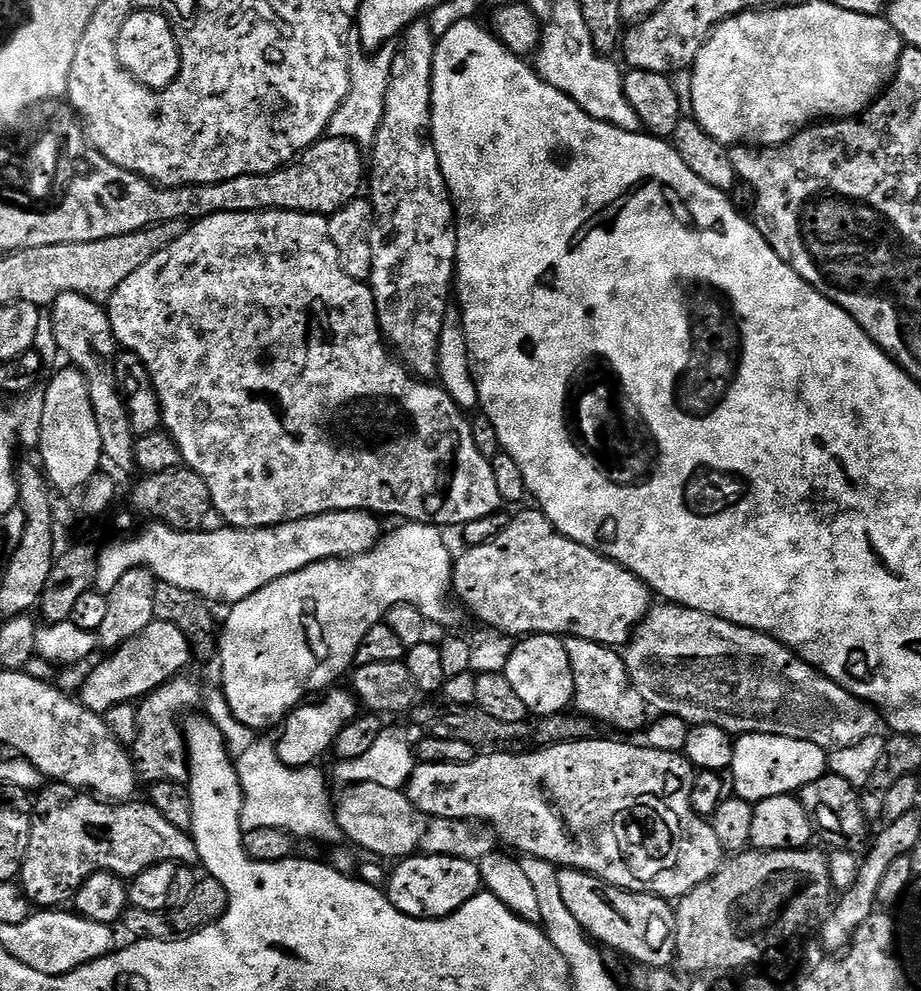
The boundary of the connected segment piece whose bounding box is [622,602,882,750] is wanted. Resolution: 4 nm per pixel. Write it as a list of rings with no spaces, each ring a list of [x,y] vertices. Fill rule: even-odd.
[[[660,602],[646,614],[623,649],[624,665],[632,684],[642,694],[649,709],[665,716],[677,716],[689,725],[713,724],[731,734],[757,732],[782,738],[809,740],[820,748],[852,747],[877,735],[882,716],[872,705],[842,690],[816,668],[811,668],[793,649],[780,644],[765,632],[731,624],[717,616]]]

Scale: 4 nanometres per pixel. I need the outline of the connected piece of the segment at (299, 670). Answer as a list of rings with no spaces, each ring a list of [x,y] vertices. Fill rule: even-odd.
[[[404,522],[399,526],[401,528],[394,529],[389,536],[387,533],[387,535],[381,539],[380,543],[370,549],[369,552],[364,552],[360,556],[350,556],[343,560],[323,560],[314,566],[306,566],[294,574],[286,574],[286,578],[278,578],[278,582],[270,582],[270,586],[266,586],[262,590],[250,594],[250,598],[233,604],[227,609],[228,617],[224,620],[224,633],[218,636],[218,660],[220,656],[220,676],[224,679],[222,689],[225,698],[230,704],[230,710],[233,711],[234,718],[236,718],[238,722],[244,723],[246,726],[255,730],[272,727],[275,729],[277,726],[283,725],[285,716],[287,716],[292,709],[298,708],[301,704],[305,703],[305,701],[311,697],[308,696],[311,692],[321,691],[320,693],[323,693],[325,690],[331,689],[333,685],[335,685],[332,683],[334,683],[344,671],[347,673],[349,669],[353,667],[356,655],[358,654],[358,646],[362,646],[362,638],[366,638],[367,632],[387,617],[388,611],[398,607],[400,604],[414,606],[424,615],[424,619],[431,622],[433,625],[452,624],[455,622],[456,612],[454,609],[448,608],[448,595],[451,597],[454,592],[452,587],[454,552],[448,549],[448,544],[444,541],[443,534],[440,533],[443,531],[435,524]]]

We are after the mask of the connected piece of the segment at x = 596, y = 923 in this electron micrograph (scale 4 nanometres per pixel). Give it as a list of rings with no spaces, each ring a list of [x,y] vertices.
[[[560,868],[559,875],[562,900],[593,941],[599,942],[605,949],[613,948],[629,956],[636,964],[645,964],[651,968],[668,968],[675,961],[676,914],[673,905],[665,897],[615,888],[576,868]]]

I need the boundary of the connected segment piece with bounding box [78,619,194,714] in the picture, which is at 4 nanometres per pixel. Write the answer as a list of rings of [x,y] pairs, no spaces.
[[[153,620],[150,626],[146,626],[146,630],[141,636],[136,636],[133,640],[121,644],[119,648],[111,653],[109,660],[104,660],[88,677],[84,680],[84,685],[80,688],[78,699],[81,704],[85,704],[92,712],[101,714],[108,712],[114,706],[119,704],[131,704],[139,702],[144,697],[149,696],[156,688],[161,688],[163,684],[169,684],[172,680],[177,679],[181,675],[180,672],[188,664],[188,659],[193,659],[192,643],[188,641],[188,636],[182,634],[182,630],[178,630],[178,626],[174,626],[170,622],[162,622],[161,620]]]

